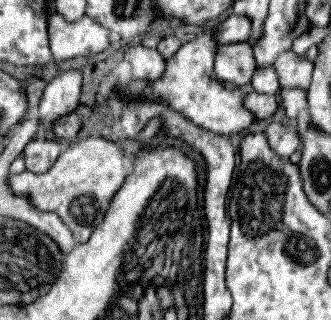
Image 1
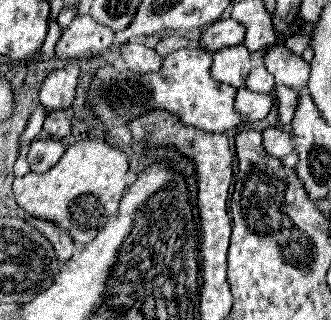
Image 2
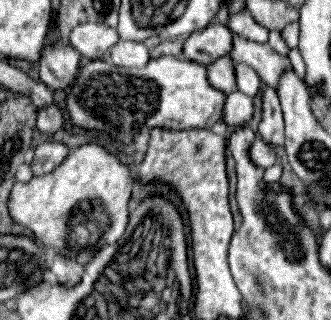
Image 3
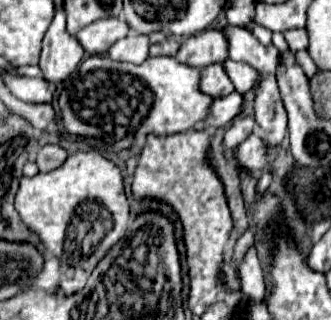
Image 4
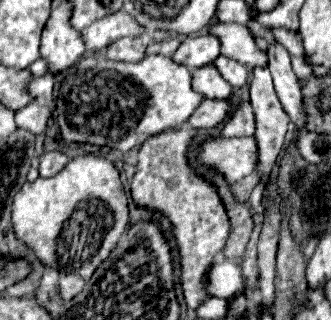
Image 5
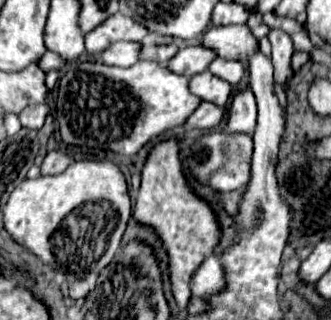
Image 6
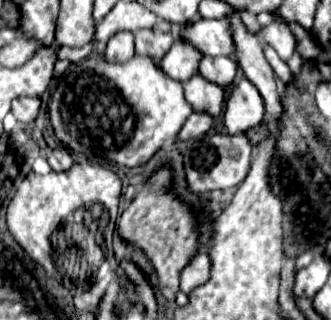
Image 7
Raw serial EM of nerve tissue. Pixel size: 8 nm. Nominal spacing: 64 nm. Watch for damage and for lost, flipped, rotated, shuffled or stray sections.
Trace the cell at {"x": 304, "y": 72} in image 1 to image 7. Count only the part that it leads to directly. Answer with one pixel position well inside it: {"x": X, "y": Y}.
{"x": 214, "y": 38}

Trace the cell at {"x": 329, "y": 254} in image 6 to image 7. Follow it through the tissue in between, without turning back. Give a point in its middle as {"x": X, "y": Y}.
{"x": 309, "y": 281}

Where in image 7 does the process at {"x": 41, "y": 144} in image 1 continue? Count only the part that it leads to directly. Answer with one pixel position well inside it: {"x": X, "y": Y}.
{"x": 61, "y": 161}

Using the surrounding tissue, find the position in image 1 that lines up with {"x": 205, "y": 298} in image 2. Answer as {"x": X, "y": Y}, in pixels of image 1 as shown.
{"x": 205, "y": 298}

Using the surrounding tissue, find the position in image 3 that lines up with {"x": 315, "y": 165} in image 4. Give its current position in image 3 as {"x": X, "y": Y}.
{"x": 312, "y": 172}

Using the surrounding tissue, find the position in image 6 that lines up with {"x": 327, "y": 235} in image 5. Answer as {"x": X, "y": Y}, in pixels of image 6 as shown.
{"x": 328, "y": 235}

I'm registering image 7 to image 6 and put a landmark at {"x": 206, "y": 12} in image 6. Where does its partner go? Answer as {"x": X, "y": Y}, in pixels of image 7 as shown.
{"x": 197, "y": 3}

